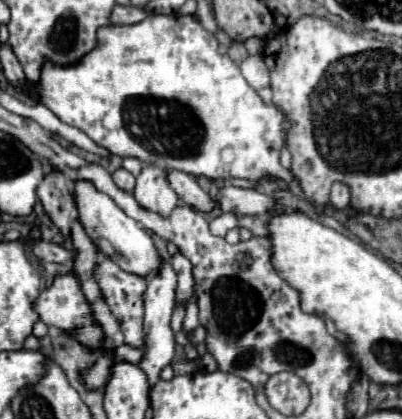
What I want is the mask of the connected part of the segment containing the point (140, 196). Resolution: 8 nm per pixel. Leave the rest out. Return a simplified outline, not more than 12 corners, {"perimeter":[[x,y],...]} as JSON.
{"perimeter":[[141,171],[133,195],[153,213],[171,213],[179,201],[167,171]]}

